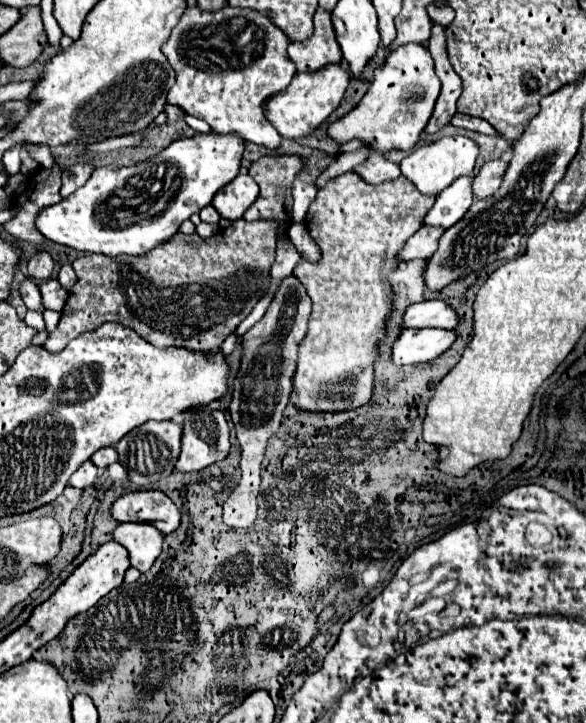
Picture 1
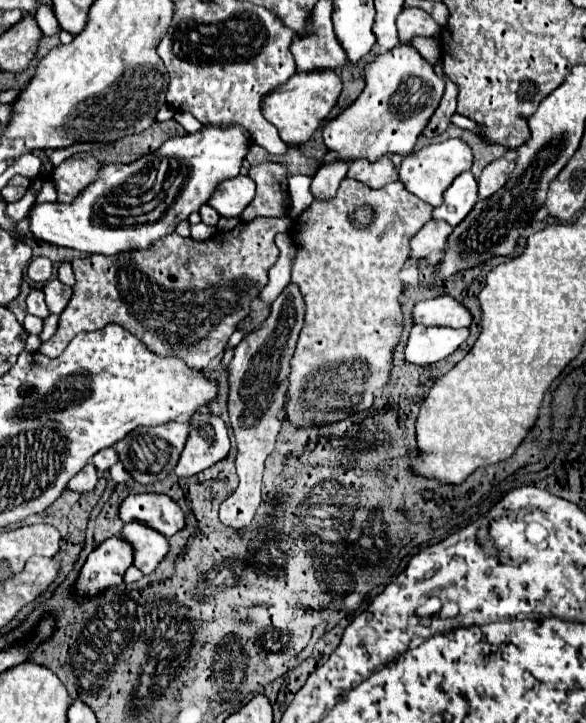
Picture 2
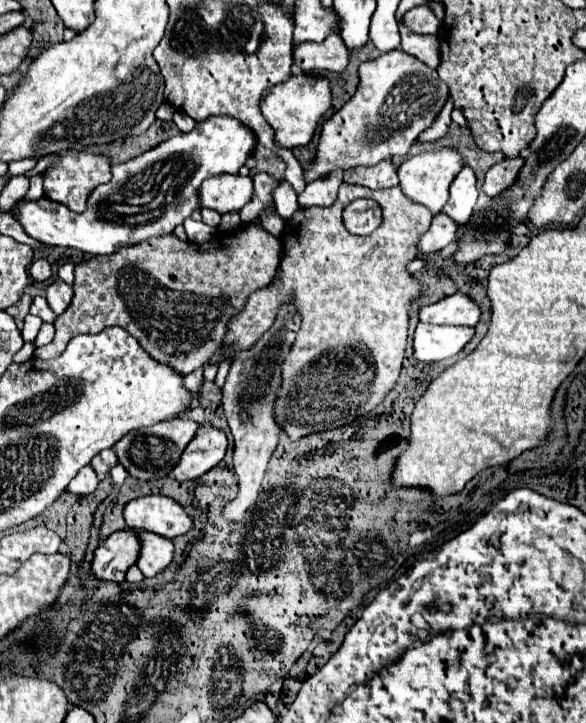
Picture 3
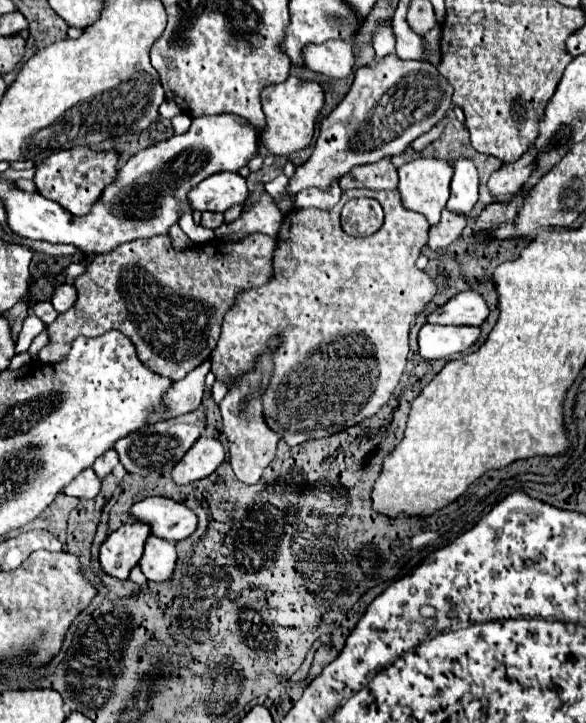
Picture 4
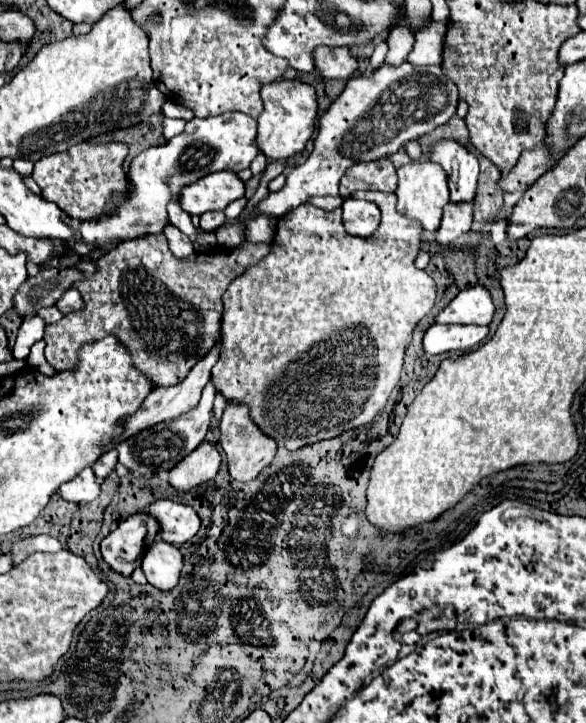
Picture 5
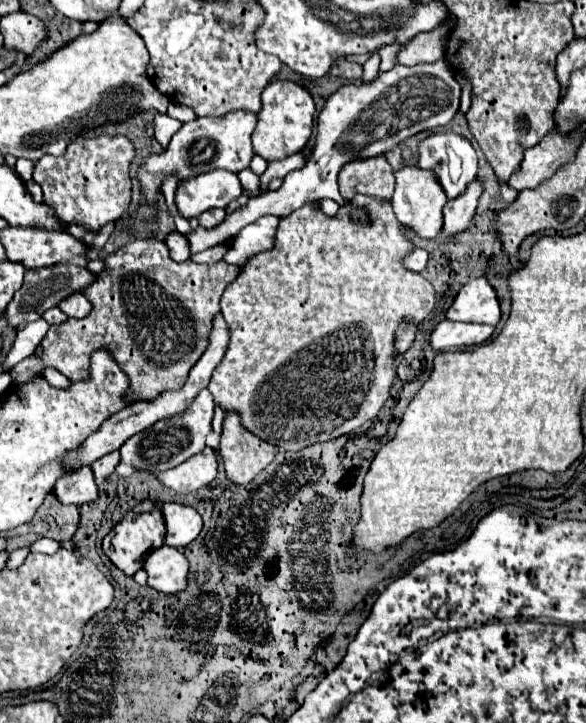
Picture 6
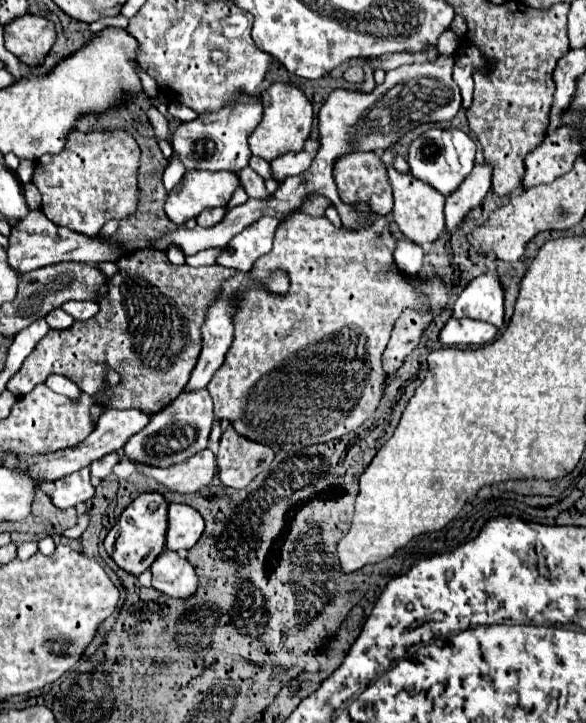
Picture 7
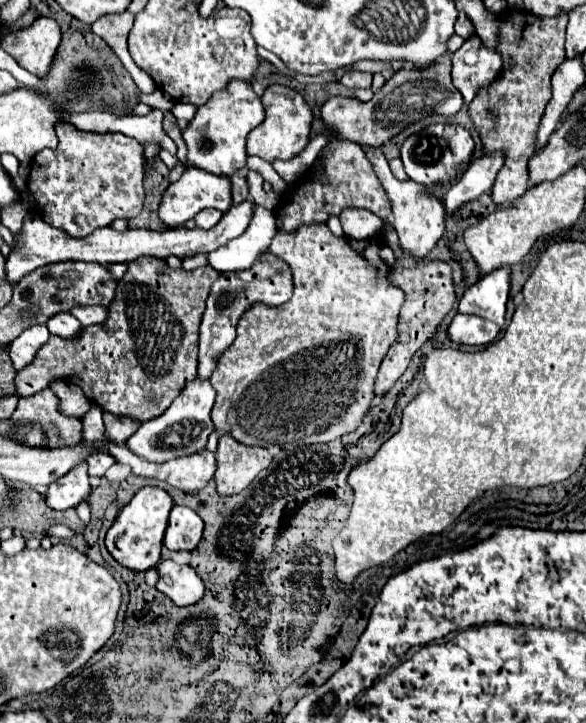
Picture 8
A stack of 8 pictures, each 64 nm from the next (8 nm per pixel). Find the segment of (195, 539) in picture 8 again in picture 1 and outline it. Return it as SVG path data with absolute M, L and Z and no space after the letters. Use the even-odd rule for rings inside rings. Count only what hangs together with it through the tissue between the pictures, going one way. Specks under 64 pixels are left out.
M158 490L130 492L120 496L112 506L118 522L144 522L156 526L162 534L170 534L180 526L178 506Z

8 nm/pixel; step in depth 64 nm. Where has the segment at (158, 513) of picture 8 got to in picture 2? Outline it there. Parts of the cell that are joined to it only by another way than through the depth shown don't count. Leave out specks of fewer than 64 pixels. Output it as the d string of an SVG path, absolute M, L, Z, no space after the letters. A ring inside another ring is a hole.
M112 536L104 540L92 550L86 560L74 588L76 596L96 596L108 586L118 586L124 580L124 572L132 562L132 546L124 538Z

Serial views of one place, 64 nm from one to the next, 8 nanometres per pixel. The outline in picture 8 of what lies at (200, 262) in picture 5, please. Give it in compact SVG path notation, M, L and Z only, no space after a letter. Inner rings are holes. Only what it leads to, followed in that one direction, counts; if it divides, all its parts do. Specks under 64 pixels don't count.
M138 258L128 264L126 276L118 282L116 298L108 306L110 318L104 324L84 328L76 342L60 340L50 336L50 340L38 350L34 362L16 374L16 388L22 396L32 396L44 390L53 378L68 378L68 382L82 388L87 399L98 404L104 412L114 412L116 416L132 416L132 420L148 422L160 416L172 400L184 390L188 382L196 378L198 368L198 328L206 308L206 296L212 282L220 276L210 266L186 272L182 268L172 270L160 258Z

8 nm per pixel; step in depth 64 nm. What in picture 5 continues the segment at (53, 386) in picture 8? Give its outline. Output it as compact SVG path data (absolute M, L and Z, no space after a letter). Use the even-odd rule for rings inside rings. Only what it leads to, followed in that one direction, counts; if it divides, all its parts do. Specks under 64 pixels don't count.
M42 340L36 342L36 346L32 346L32 352L28 356L28 362L30 362L30 366L38 368L44 376L56 376L56 370L44 358L44 342Z

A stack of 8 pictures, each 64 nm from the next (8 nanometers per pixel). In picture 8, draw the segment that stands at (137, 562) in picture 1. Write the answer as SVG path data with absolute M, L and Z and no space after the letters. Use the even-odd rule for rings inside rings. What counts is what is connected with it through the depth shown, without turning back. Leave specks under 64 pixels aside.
M162 560L158 564L158 574L160 580L156 588L180 608L196 604L204 596L204 584L192 566L180 566L174 560Z

